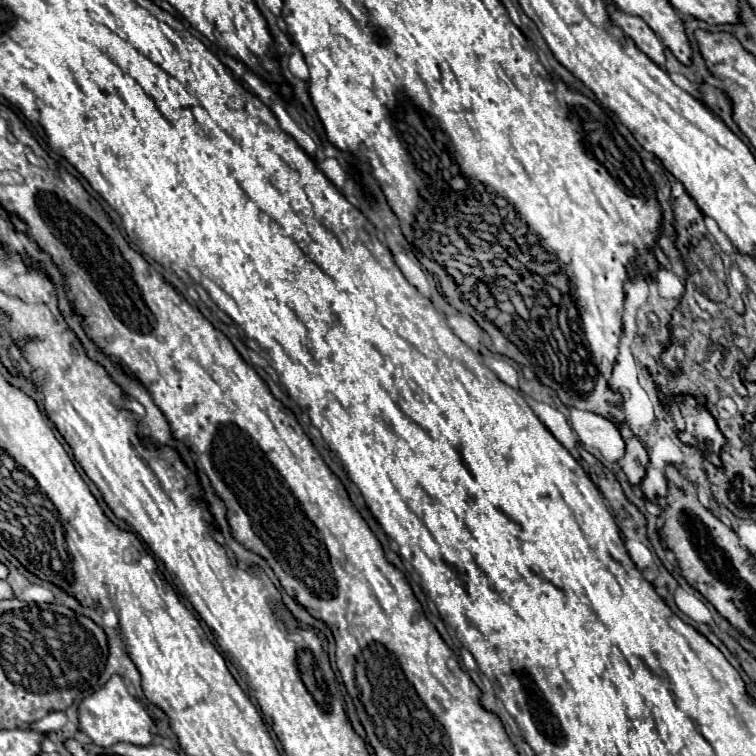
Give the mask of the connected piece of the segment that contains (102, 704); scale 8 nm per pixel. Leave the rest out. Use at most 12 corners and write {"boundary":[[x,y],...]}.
{"boundary":[[120,676],[82,698],[96,746],[152,744],[154,720]]}

